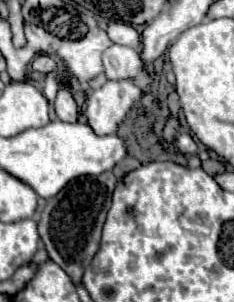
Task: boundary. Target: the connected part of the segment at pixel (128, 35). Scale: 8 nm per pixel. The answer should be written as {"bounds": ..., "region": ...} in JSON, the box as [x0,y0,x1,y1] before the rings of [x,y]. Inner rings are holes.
{"bounds":[108,20,140,50],"region":[[[110,20],[108,23],[108,36],[114,44],[130,46],[134,50],[140,48],[140,34],[130,24],[120,24],[118,20]]]}

